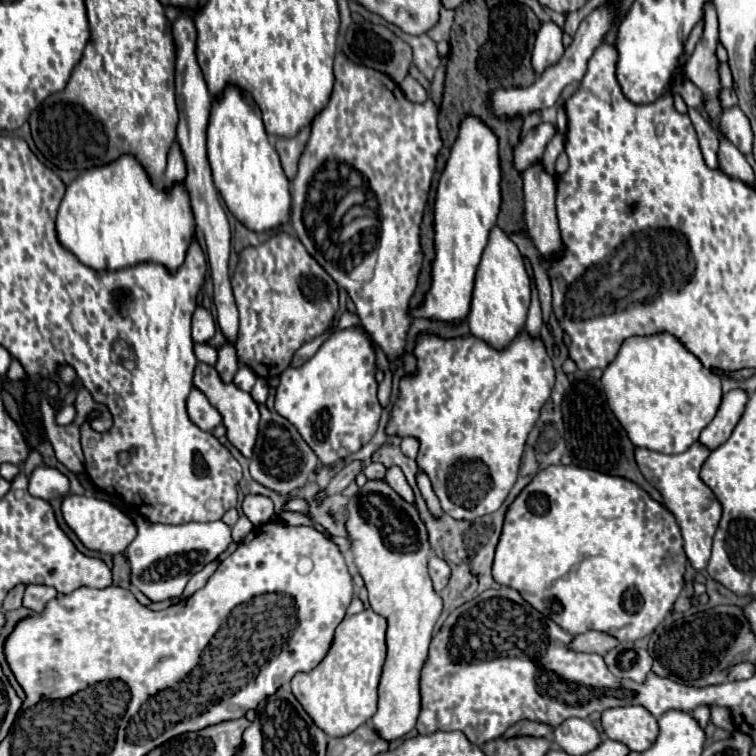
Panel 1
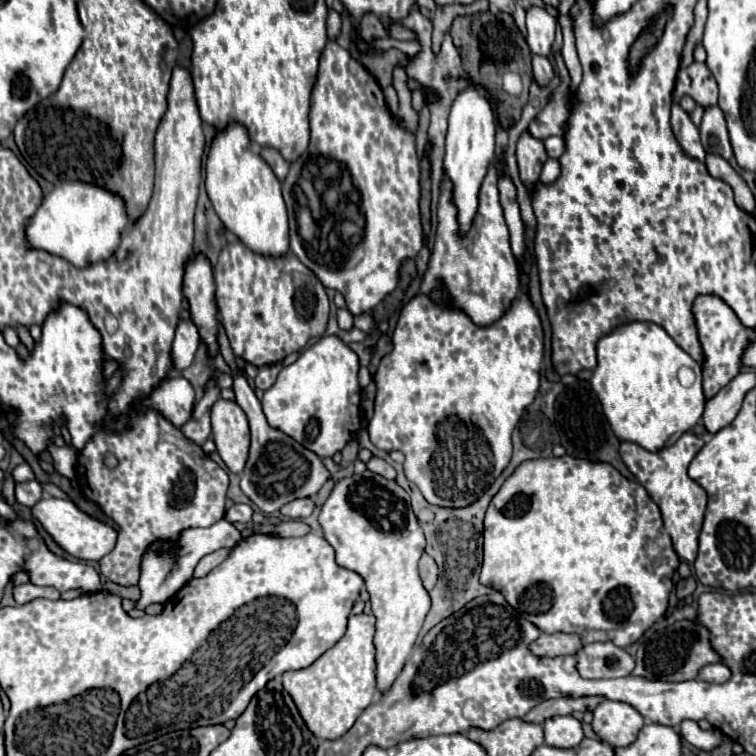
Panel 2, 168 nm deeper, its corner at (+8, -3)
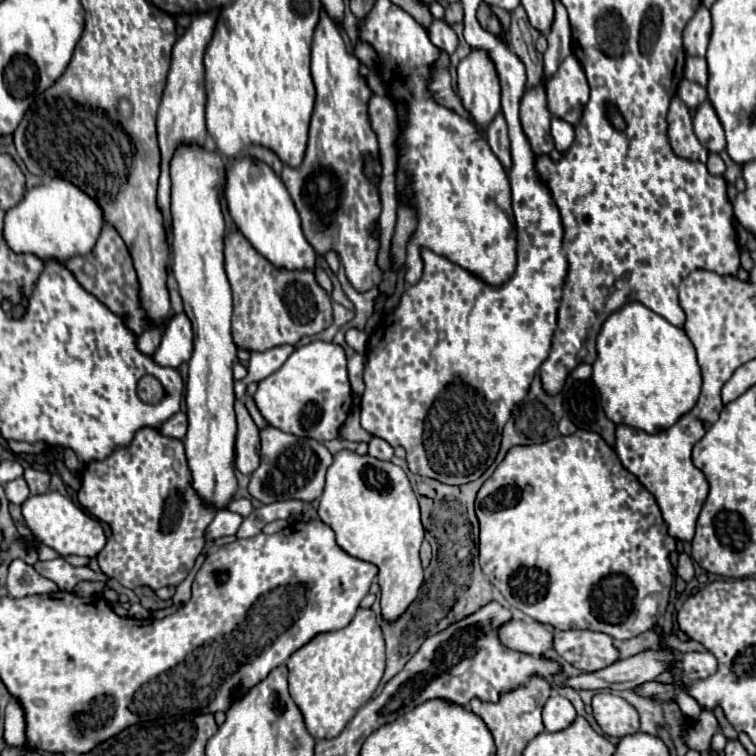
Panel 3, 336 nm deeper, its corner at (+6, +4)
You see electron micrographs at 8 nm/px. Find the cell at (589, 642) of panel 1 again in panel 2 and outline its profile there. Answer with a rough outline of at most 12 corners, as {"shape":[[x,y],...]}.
{"shape":[[541,633],[533,643],[537,657],[577,655],[579,635]]}

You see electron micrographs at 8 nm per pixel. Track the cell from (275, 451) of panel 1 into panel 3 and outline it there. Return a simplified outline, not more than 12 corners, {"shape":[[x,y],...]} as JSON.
{"shape":[[267,426],[249,494],[263,504],[323,494],[331,452]]}

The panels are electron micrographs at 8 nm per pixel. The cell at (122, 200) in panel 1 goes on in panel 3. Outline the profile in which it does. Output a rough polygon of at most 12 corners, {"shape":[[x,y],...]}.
{"shape":[[67,180],[5,216],[15,254],[67,262],[95,246],[103,214]]}

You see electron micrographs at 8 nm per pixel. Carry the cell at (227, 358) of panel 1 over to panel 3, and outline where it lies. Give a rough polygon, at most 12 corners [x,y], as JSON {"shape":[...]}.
{"shape":[[185,412],[171,416],[159,430],[167,438],[183,440],[187,434]]}

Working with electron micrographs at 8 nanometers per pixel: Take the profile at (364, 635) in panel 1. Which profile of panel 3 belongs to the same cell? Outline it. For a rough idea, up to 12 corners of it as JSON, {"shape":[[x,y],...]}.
{"shape":[[373,610],[287,660],[313,738],[335,738],[377,690]]}

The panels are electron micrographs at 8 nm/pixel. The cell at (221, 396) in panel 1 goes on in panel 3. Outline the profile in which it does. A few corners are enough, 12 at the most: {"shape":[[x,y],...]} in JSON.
{"shape":[[241,402],[237,412],[235,466],[259,468],[259,428]]}

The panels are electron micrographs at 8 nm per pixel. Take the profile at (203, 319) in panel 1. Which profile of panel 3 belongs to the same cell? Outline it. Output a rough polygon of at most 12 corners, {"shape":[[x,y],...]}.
{"shape":[[175,314],[153,354],[159,366],[177,368],[191,358],[191,322]]}

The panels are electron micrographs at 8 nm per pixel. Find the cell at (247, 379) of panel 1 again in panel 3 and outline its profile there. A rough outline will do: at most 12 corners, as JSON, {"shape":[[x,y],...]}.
{"shape":[[283,344],[251,352],[247,376],[234,383],[236,398],[275,372],[295,350]]}

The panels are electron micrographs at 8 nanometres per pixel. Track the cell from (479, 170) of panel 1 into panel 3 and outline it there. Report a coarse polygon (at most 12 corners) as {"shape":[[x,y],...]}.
{"shape":[[487,50],[457,68],[459,96],[487,130],[501,110],[499,74]]}

